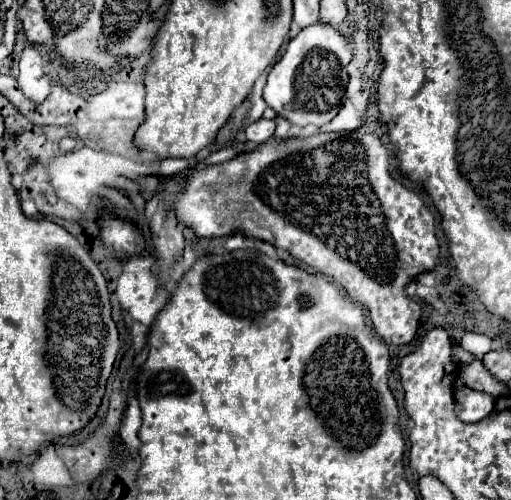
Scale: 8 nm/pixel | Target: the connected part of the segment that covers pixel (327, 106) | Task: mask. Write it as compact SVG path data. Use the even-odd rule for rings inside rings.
M323 22L307 26L289 40L281 60L271 68L263 88L263 98L279 116L287 118L295 126L323 126L331 122L343 106L349 82L345 66L349 62L351 50L337 28Z

